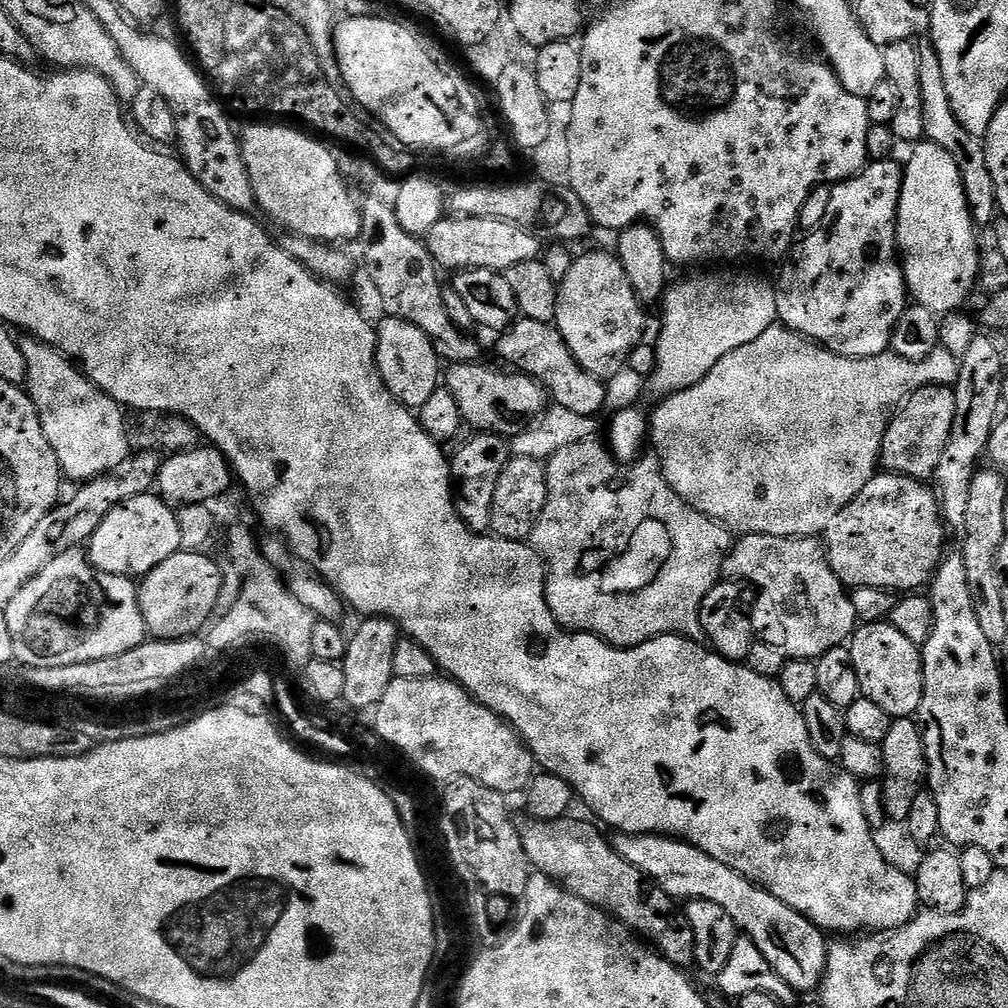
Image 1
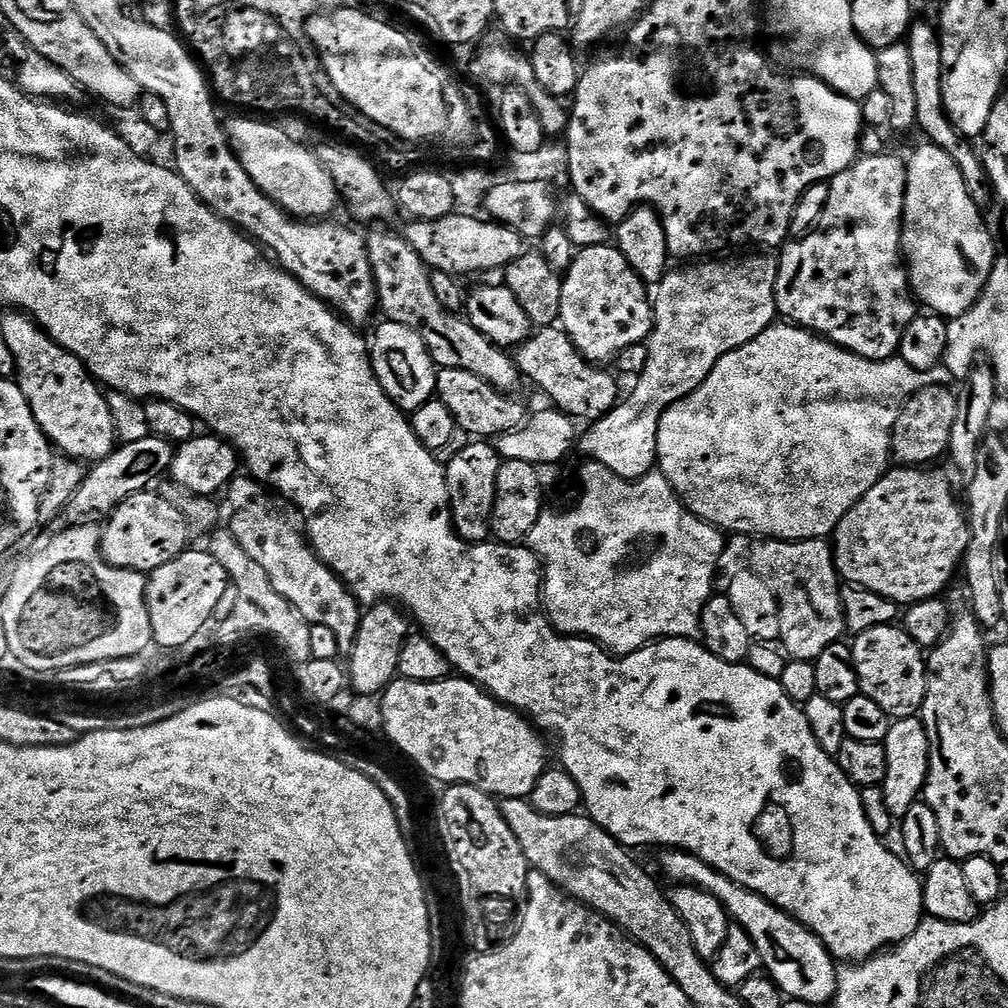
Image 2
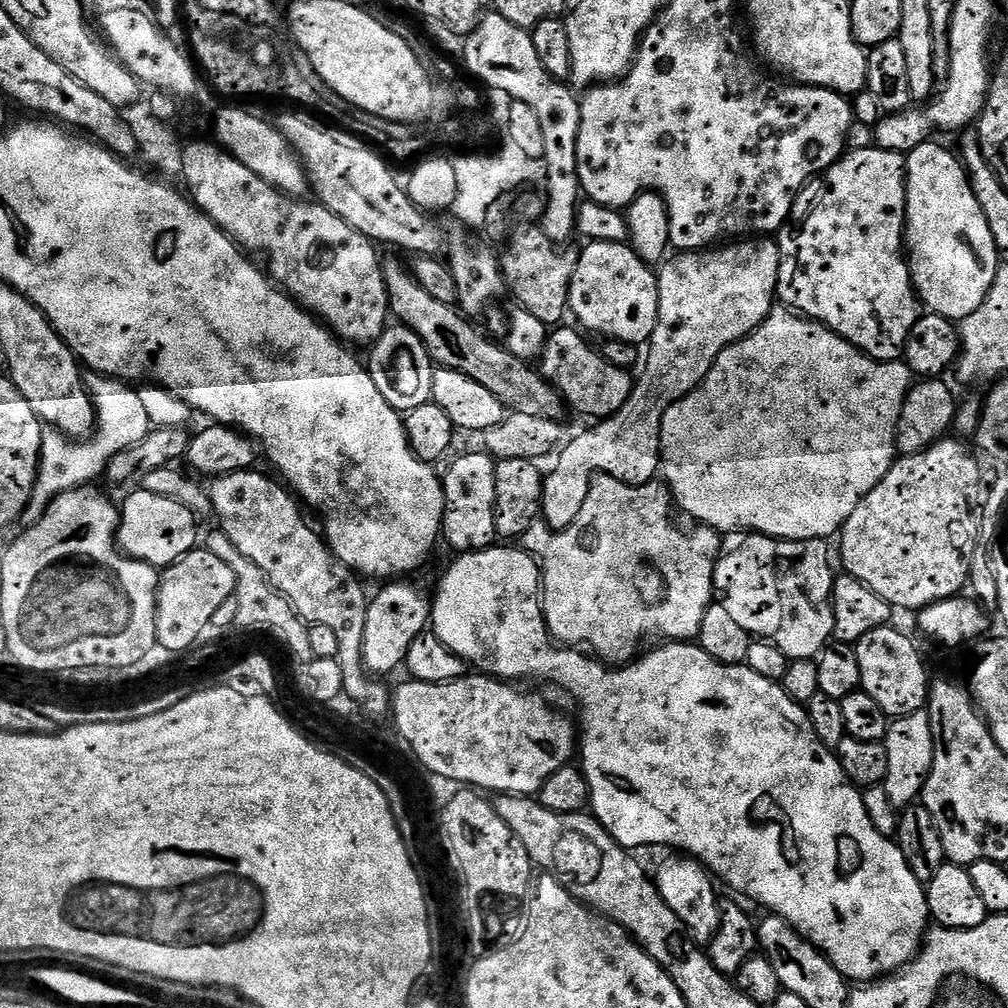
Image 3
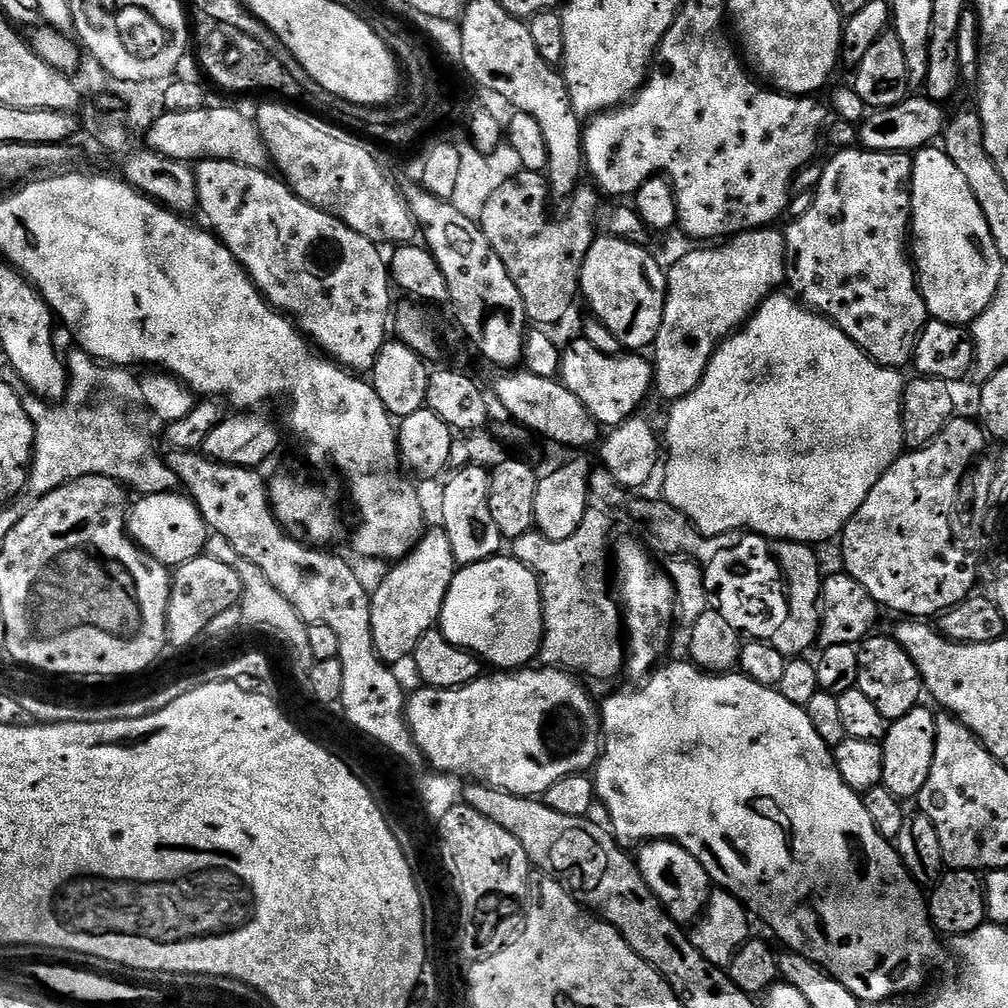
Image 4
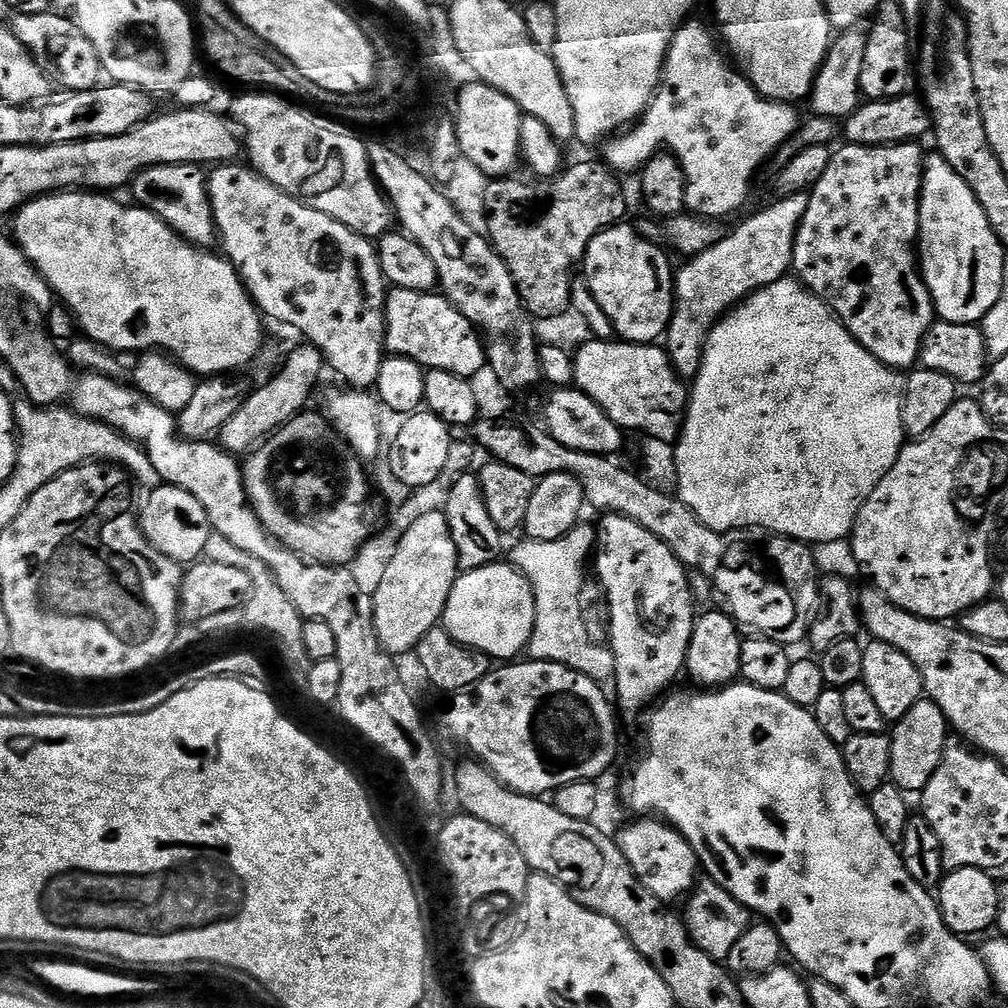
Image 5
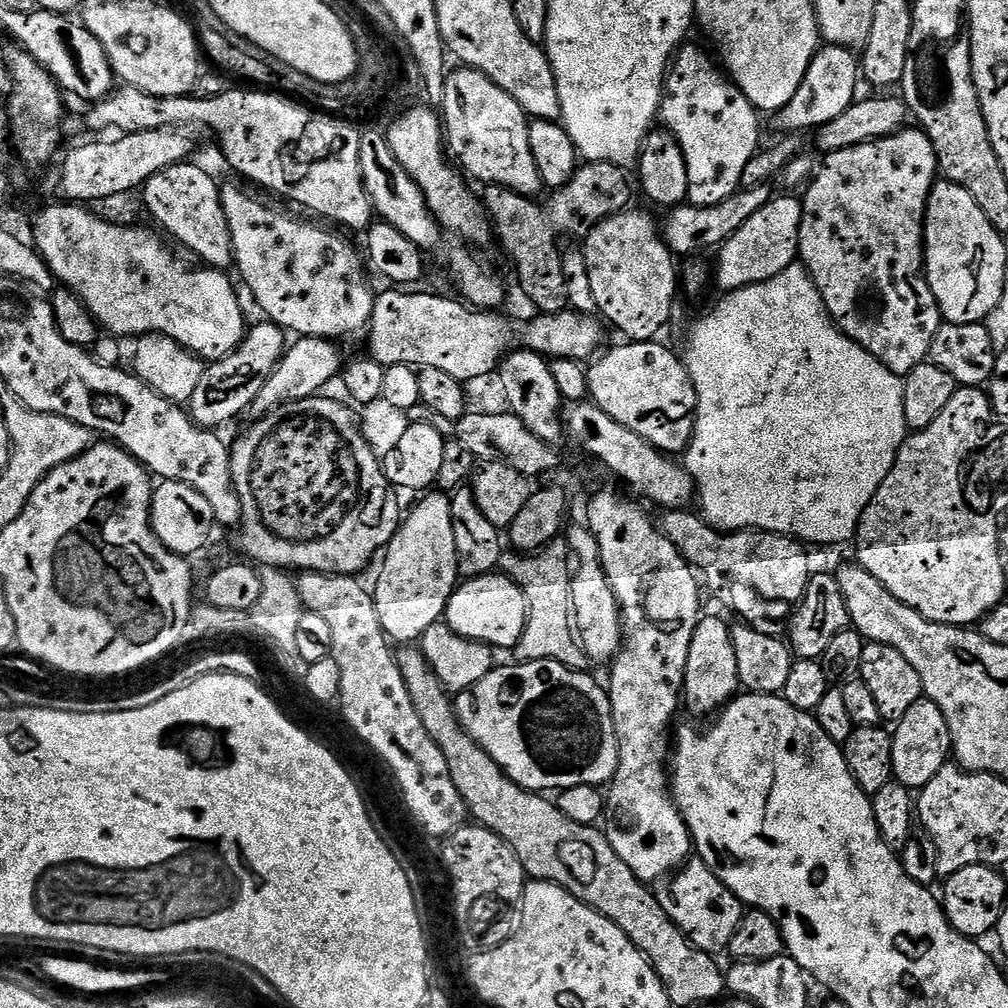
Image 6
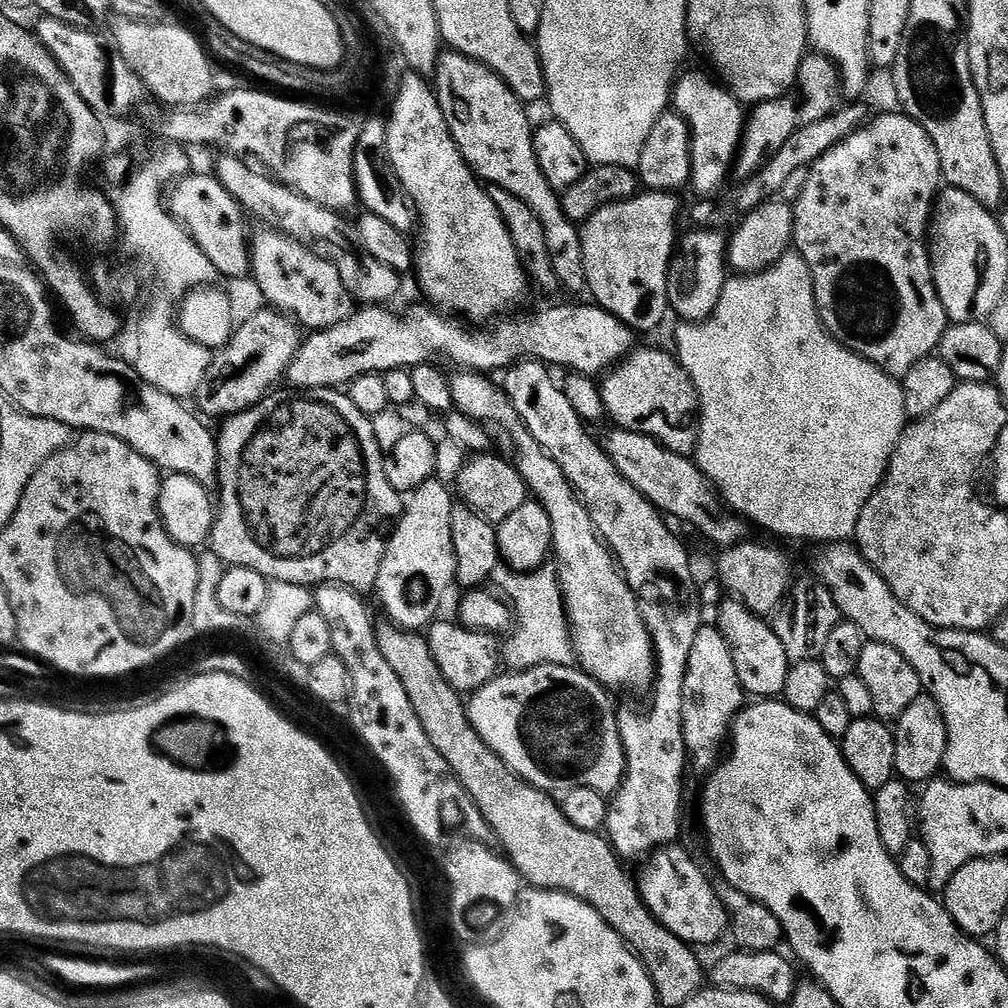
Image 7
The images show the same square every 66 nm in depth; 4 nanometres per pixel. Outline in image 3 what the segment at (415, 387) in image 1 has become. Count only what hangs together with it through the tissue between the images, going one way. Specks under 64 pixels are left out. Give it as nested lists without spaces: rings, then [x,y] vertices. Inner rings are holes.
[[[403,326],[392,327],[385,327],[383,334],[371,345],[368,360],[366,356],[366,371],[372,375],[374,386],[378,386],[382,398],[390,402],[392,409],[407,414],[431,401],[434,365],[418,334]]]

